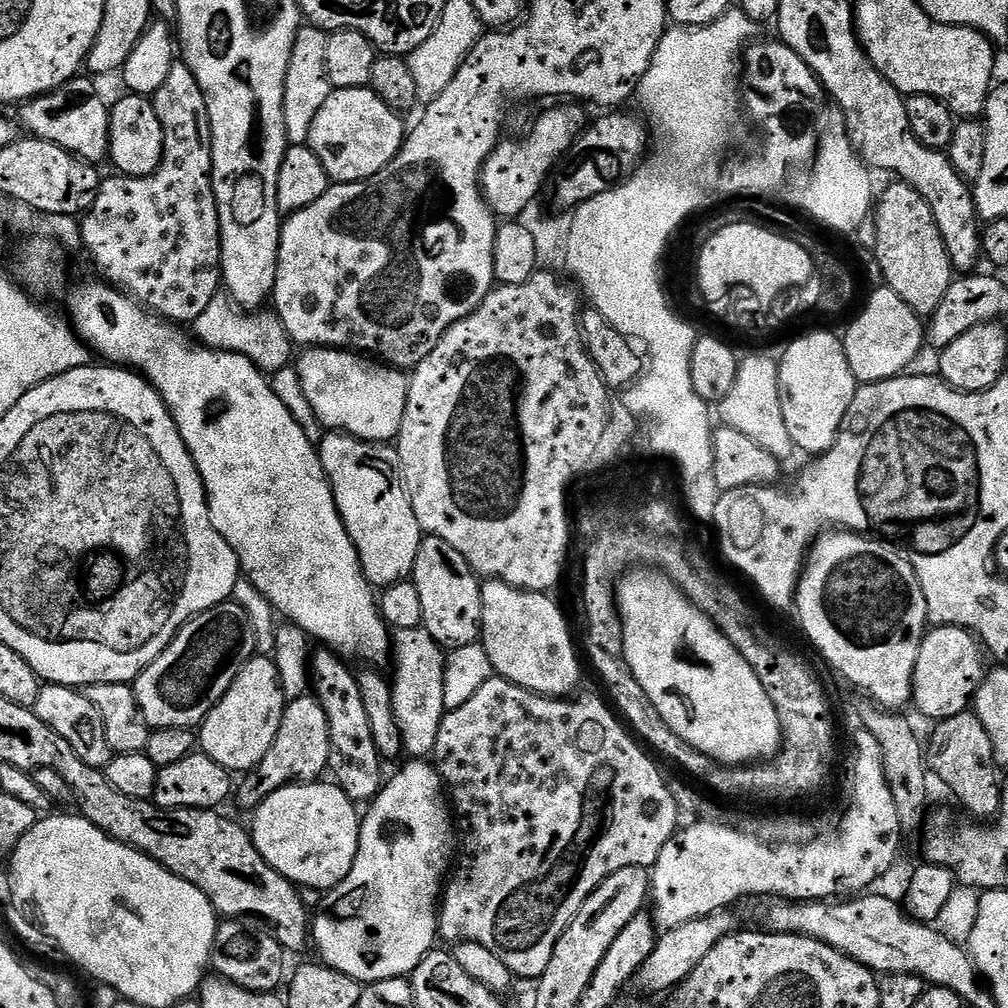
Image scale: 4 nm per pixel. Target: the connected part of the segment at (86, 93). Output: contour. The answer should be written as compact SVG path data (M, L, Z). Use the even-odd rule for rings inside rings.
M91 79L67 80L61 88L47 92L33 100L25 100L19 109L19 123L25 133L37 140L49 140L54 146L62 146L67 152L79 156L87 164L100 166L108 160L110 146L110 104L96 93Z

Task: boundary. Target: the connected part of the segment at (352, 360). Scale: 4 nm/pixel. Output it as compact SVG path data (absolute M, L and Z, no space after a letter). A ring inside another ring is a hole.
M308 346L295 357L294 367L298 378L302 378L302 390L311 408L325 429L342 432L356 440L368 440L372 444L388 444L395 441L402 430L402 414L406 414L409 377L401 369L377 362L355 350Z

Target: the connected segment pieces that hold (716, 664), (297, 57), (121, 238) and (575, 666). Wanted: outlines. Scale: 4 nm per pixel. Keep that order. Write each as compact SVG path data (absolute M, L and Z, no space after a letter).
M638 570L642 572L632 572L621 575L618 583L614 588L614 599L616 607L619 609L621 626L624 628L624 652L622 660L627 665L629 672L635 678L638 686L647 696L649 705L662 718L662 722L673 732L674 736L685 741L697 752L709 756L720 766L731 766L730 764L752 764L767 761L769 758L775 757L781 750L780 719L776 713L774 702L770 702L770 694L766 694L766 686L762 686L762 682L758 682L758 674L754 674L754 670L750 666L750 662L746 662L746 658L742 658L739 650L733 646L732 641L720 631L720 627L712 621L711 616L696 608L679 588L677 588L667 575L661 574L656 570Z
M309 23L300 27L294 38L294 46L290 50L290 66L286 70L284 83L284 121L289 145L307 145L310 138L310 126L314 126L314 118L318 118L318 110L322 110L326 98L330 98L330 94L334 91L326 70L328 38L329 33Z
M176 62L166 77L164 83L156 94L151 97L154 110L158 110L158 122L162 122L162 134L164 135L164 157L158 166L158 170L149 176L137 176L135 178L115 178L116 180L101 179L100 189L94 198L94 202L89 206L88 211L83 213L78 224L78 236L84 239L84 248L92 255L94 263L100 267L100 272L105 281L113 288L120 289L124 295L136 301L142 308L147 308L149 312L177 325L188 326L192 321L214 302L216 296L222 292L222 273L220 270L220 219L218 218L218 206L216 205L216 195L212 185L212 127L210 126L210 114L206 106L206 98L202 86L198 86L198 78L188 69L188 65L183 62Z
M485 579L480 585L480 634L495 675L543 696L568 698L580 684L580 660L564 621L564 612L542 592L527 592L501 580Z

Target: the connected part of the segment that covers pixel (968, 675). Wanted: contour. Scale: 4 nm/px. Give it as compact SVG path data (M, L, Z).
M936 626L925 631L918 650L918 662L914 666L911 703L916 704L917 710L931 722L954 718L954 714L969 711L986 675L983 655L980 641L965 628Z

